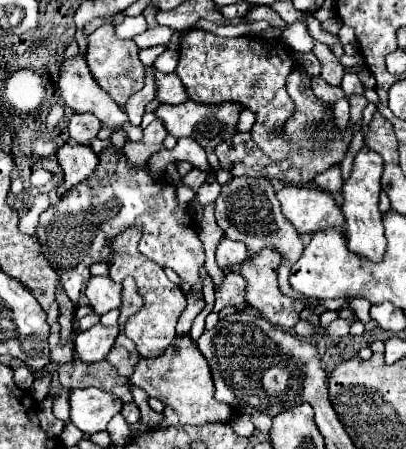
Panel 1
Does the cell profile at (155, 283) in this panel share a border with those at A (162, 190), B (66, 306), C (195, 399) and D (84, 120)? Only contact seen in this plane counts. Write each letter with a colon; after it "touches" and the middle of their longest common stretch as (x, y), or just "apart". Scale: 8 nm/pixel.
A: touches (137, 246)
B: apart
C: touches (162, 353)
D: apart

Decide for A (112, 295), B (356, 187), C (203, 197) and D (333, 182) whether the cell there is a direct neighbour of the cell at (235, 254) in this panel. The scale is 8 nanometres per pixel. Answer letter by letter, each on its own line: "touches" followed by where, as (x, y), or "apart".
A: apart
B: apart
C: apart
D: apart

